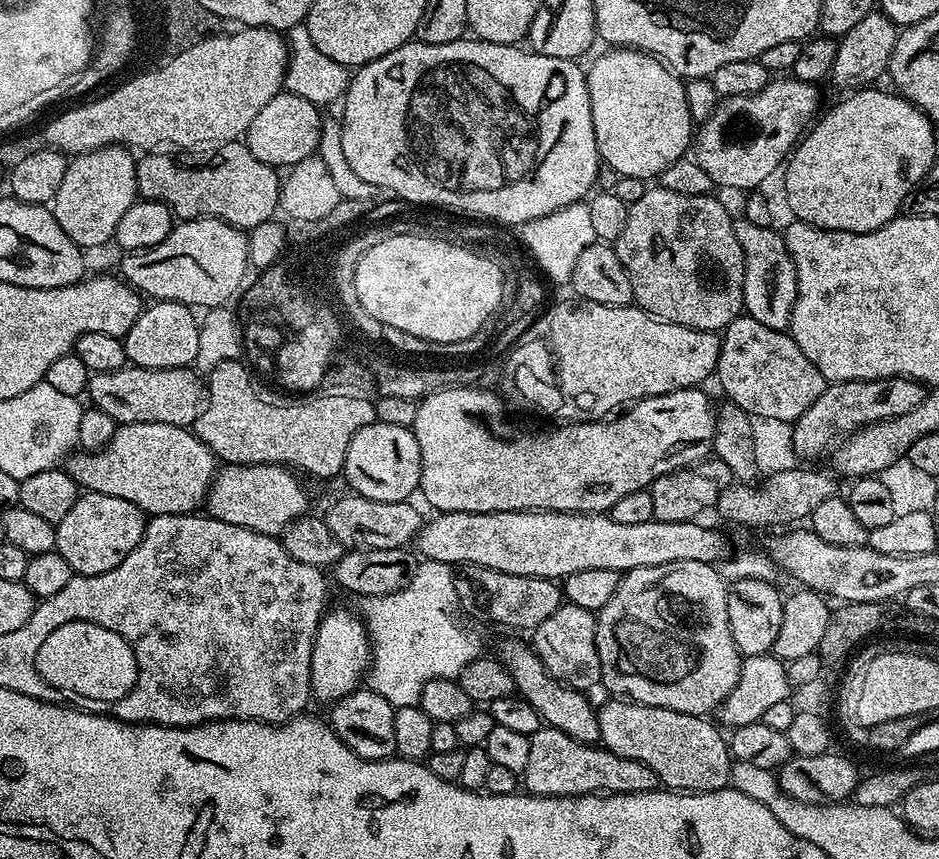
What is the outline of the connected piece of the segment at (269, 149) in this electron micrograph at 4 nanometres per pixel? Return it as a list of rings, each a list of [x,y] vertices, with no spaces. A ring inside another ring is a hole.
[[[282,90],[270,98],[270,102],[266,102],[258,114],[254,114],[254,122],[250,122],[246,133],[250,154],[254,154],[258,162],[271,164],[277,170],[291,169],[317,151],[322,121],[320,112],[321,109],[306,102],[306,98],[298,98],[298,94]]]

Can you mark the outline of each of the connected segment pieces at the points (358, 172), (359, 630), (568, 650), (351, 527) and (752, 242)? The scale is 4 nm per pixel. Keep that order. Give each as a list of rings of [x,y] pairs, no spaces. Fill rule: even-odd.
[[[475,38],[457,40],[454,44],[406,43],[398,50],[355,69],[348,91],[342,97],[346,160],[352,164],[357,179],[367,181],[373,190],[392,188],[394,195],[406,196],[402,198],[406,198],[409,204],[447,206],[457,213],[471,214],[500,226],[519,226],[531,219],[541,219],[568,204],[583,201],[593,191],[592,183],[595,182],[600,168],[602,169],[600,151],[596,149],[594,138],[594,122],[590,114],[588,77],[585,69],[578,65],[576,60],[550,58],[524,46],[495,44]]]
[[[342,608],[325,611],[320,618],[320,625],[314,638],[312,647],[312,696],[315,699],[335,702],[341,700],[346,694],[361,687],[366,673],[372,662],[372,642],[368,638],[368,626],[359,615],[354,616]]]
[[[567,602],[561,603],[558,610],[554,610],[554,614],[550,614],[550,618],[546,618],[546,622],[542,622],[536,627],[536,629],[531,633],[530,643],[533,648],[536,649],[536,656],[542,662],[542,666],[546,666],[546,670],[550,673],[555,680],[560,680],[563,684],[567,684],[569,688],[578,688],[581,690],[589,690],[595,684],[599,685],[601,683],[600,678],[600,663],[598,662],[598,646],[596,645],[596,616],[590,610],[582,610],[582,606],[574,606]]]
[[[355,494],[347,495],[338,497],[329,506],[328,513],[323,513],[322,516],[326,522],[326,526],[330,526],[330,534],[334,534],[334,538],[338,538],[338,542],[342,542],[344,549],[394,550],[395,548],[408,548],[417,539],[422,527],[422,519],[420,520],[420,512],[412,505],[412,502],[408,500],[374,502],[365,496],[357,496]]]
[[[743,218],[737,219],[735,226],[744,255],[744,312],[762,322],[762,326],[787,329],[796,301],[796,267],[786,250],[783,235],[775,227],[754,226]]]

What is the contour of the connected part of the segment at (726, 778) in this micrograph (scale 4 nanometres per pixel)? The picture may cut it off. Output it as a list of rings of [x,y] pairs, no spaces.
[[[608,698],[604,705],[599,705],[596,717],[599,743],[622,758],[634,758],[650,766],[660,776],[665,789],[713,792],[729,787],[734,763],[730,744],[720,737],[721,729],[715,723],[712,725],[711,719],[638,704],[627,698]]]

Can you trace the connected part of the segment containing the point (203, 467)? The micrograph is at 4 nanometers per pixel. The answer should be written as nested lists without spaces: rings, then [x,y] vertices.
[[[138,422],[119,425],[114,438],[99,452],[73,451],[66,471],[81,489],[110,494],[110,498],[126,498],[126,502],[153,517],[195,513],[199,509],[196,507],[208,499],[218,461],[195,431],[158,422]]]

